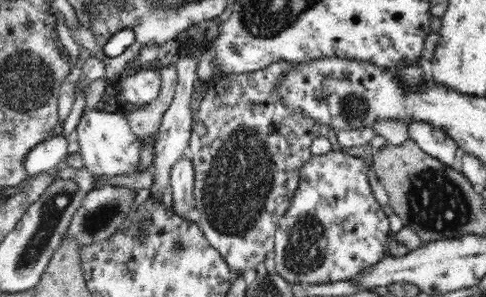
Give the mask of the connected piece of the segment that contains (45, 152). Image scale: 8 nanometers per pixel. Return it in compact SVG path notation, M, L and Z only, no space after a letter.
M51 135L47 140L43 140L39 145L35 145L23 161L23 168L27 170L27 175L34 176L38 173L49 171L57 167L68 154L68 142L60 135Z

